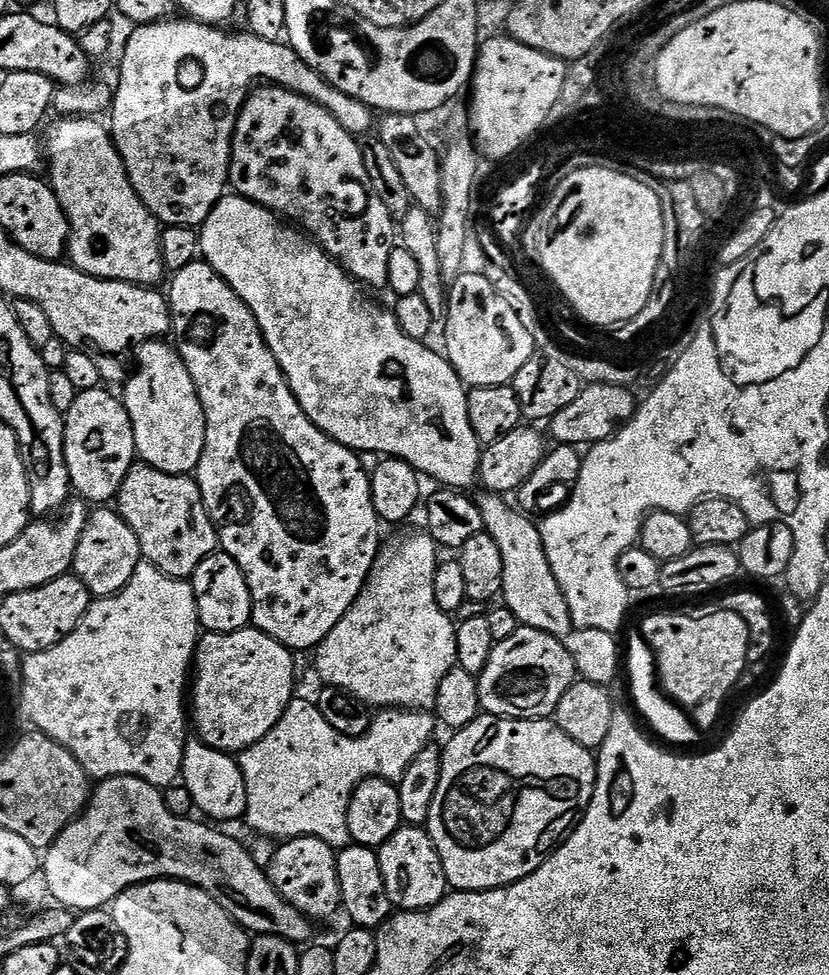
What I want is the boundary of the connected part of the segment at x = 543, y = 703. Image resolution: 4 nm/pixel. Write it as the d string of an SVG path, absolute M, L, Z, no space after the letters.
M521 627L510 638L499 641L493 647L488 659L488 665L479 673L478 679L486 689L486 696L492 699L491 711L498 716L510 716L513 718L548 718L555 713L558 702L562 702L562 694L570 690L570 686L576 683L578 673L576 663L566 646L556 636L549 632Z

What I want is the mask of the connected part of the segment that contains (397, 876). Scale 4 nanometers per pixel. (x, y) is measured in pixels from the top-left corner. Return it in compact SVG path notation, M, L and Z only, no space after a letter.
M402 826L378 851L388 897L397 909L418 912L449 895L448 875L427 827Z

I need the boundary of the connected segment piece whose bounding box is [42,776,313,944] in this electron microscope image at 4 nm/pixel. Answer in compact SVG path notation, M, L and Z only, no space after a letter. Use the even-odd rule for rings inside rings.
M115 776L109 780L99 781L99 783L95 785L94 791L91 793L84 811L81 812L71 824L64 827L62 834L52 843L51 848L47 849L46 855L43 857L42 876L48 879L48 888L52 891L53 898L56 899L53 901L55 901L57 905L63 906L69 910L75 910L77 913L94 912L107 909L112 901L118 899L127 888L135 888L137 884L146 884L149 880L183 880L184 883L192 884L195 888L204 888L207 892L219 894L229 905L237 904L240 908L233 907L231 909L232 917L234 917L245 930L253 935L280 936L284 940L289 940L295 944L304 944L313 939L313 937L311 938L312 926L308 922L309 917L297 908L295 904L292 904L289 900L285 900L284 897L281 896L280 891L272 885L269 873L265 871L265 869L264 872L260 869L259 862L256 861L234 837L227 836L226 833L219 832L218 829L211 828L208 824L199 824L196 820L187 820L184 816L175 816L175 814L168 809L168 804L164 801L164 796L165 793L161 791L161 789L150 786L150 782L146 782L142 778Z

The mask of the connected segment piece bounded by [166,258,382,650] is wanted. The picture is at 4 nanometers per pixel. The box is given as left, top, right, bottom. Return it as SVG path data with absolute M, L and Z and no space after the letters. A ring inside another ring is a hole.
M198 258L194 262L190 262L190 266L182 266L182 270L175 272L171 278L173 279L172 289L167 289L166 295L173 317L185 316L188 320L201 320L202 323L208 324L209 330L212 331L212 337L205 344L200 340L192 340L189 344L179 345L178 351L190 370L190 376L194 378L194 384L206 414L208 447L204 449L200 465L197 466L194 473L194 479L200 485L204 505L208 507L212 522L218 529L219 547L232 556L234 562L238 562L238 566L244 571L244 577L248 579L248 585L252 591L252 624L288 648L315 650L328 637L330 630L334 630L334 626L338 626L338 622L342 622L345 614L352 609L352 605L364 591L378 564L376 555L380 552L382 521L374 510L372 477L369 469L367 467L364 469L364 464L360 461L363 459L353 449L326 435L304 413L302 406L296 401L292 387L288 385L288 380L284 377L284 372L280 369L280 364L268 348L254 314L246 306L246 302L242 302L240 295L220 277L218 270L210 267L207 260Z

